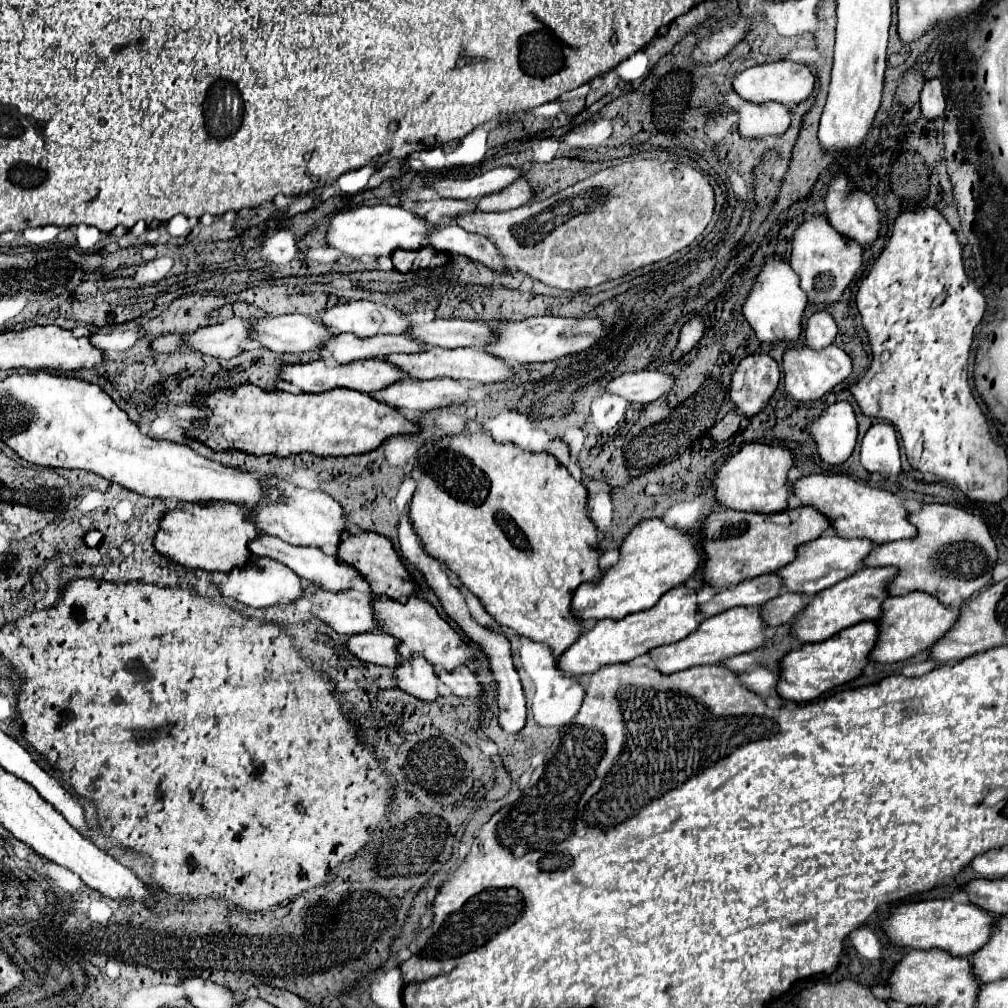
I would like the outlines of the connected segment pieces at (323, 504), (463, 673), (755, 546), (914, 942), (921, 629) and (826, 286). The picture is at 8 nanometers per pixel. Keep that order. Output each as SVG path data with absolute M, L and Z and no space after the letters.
M268 477L266 483L280 487L284 501L278 501L278 503L264 501L264 503L258 503L256 507L250 507L256 511L258 529L264 529L264 533L278 537L290 545L308 545L318 549L324 549L324 547L336 549L340 545L342 533L348 529L348 519L344 515L342 505L338 505L338 501L334 501L324 491L300 489L280 477Z
M458 667L454 673L448 671L438 671L438 677L444 685L452 689L456 697L466 697L466 699L478 699L482 697L482 683L478 681L478 675L470 671L468 667Z
M808 505L788 509L786 513L792 519L788 527L770 523L764 513L746 513L734 509L716 509L714 513L710 513L702 527L706 551L704 579L710 585L732 587L736 583L742 583L764 573L776 573L778 569L796 559L800 545L818 539L824 531L832 527L830 519L824 517L824 513Z
M934 899L934 901L918 901L918 903L902 903L890 911L890 917L882 921L882 929L890 937L892 943L900 947L912 949L946 949L952 955L974 955L978 949L990 941L996 915L980 909L972 903L954 903L952 899Z
M914 591L902 597L888 597L884 601L882 617L878 619L880 623L880 637L878 643L870 655L872 661L876 663L898 663L914 657L920 651L930 649L952 625L958 621L958 611L944 605L938 601L936 595L924 593L924 591Z
M826 215L812 217L804 221L794 233L790 265L800 277L800 287L806 291L808 301L818 305L820 309L826 309L842 297L842 293L862 267L862 247L856 241L850 241L836 233Z

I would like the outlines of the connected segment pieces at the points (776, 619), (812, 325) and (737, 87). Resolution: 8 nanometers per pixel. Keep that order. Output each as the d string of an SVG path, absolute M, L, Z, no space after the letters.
M784 591L782 595L770 599L764 605L764 619L766 619L766 623L770 627L778 627L782 623L790 623L794 617L798 617L804 611L808 601L810 601L808 595Z
M826 311L812 315L806 323L806 345L810 349L820 351L820 349L830 347L834 343L836 335L838 335L838 327L836 327L832 315L828 315Z
M774 61L768 65L756 65L738 73L734 79L734 91L742 99L750 103L758 103L758 105L768 103L768 101L776 101L784 105L798 105L810 97L812 89L814 89L814 75L810 73L806 65L794 63L794 61Z

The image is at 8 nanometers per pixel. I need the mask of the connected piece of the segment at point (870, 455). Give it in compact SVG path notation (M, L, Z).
M874 423L866 431L860 447L860 461L870 473L888 477L900 471L900 447L892 425Z

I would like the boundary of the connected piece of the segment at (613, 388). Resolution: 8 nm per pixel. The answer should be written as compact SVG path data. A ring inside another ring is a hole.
M648 369L638 373L626 373L612 379L606 391L622 395L630 403L648 405L658 397L662 397L664 393L668 393L674 383L676 383L676 377L672 373L664 373L660 369Z

